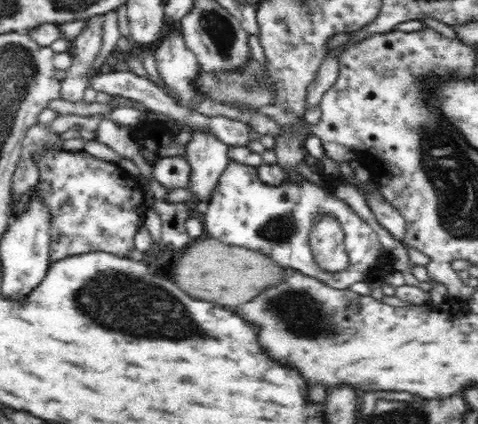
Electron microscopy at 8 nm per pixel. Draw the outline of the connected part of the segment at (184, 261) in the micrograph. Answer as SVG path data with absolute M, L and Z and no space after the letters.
M209 237L192 243L182 253L176 263L175 281L190 297L200 297L202 301L220 305L242 305L244 301L252 301L264 285L276 285L280 277L284 277L284 269L276 265L271 257L246 248L230 247Z

